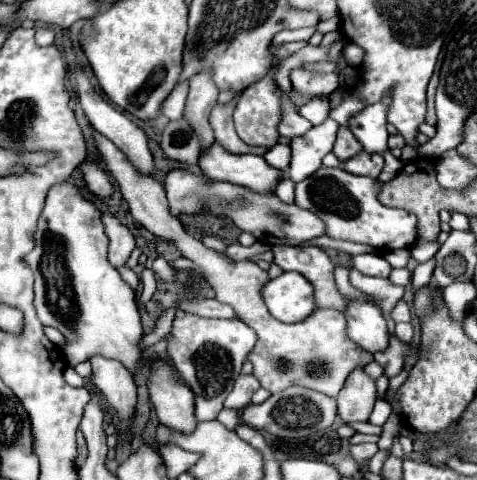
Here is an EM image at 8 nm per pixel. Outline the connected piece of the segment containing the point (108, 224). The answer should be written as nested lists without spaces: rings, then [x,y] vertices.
[[[102,214],[102,220],[108,236],[108,260],[114,268],[122,268],[126,266],[126,260],[136,246],[136,240],[130,234],[130,230],[124,224],[120,224],[118,218],[110,214]]]

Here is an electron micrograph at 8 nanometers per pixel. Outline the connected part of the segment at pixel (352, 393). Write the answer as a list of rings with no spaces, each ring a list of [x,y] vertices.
[[[356,368],[348,376],[336,400],[338,400],[338,414],[346,424],[366,422],[376,402],[376,384],[372,378],[364,374],[362,368]]]

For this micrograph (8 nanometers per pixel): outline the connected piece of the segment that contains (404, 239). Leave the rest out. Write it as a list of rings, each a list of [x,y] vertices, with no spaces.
[[[318,168],[312,176],[296,184],[296,204],[320,216],[326,226],[326,236],[330,238],[368,244],[378,250],[412,246],[416,240],[416,216],[406,210],[382,206],[376,198],[378,190],[378,180],[356,176],[342,168]]]

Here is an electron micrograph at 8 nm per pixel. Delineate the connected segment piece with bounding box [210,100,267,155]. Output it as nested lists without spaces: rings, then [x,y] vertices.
[[[232,100],[230,104],[226,106],[220,106],[216,104],[212,114],[210,114],[210,126],[214,130],[214,136],[216,136],[216,142],[220,142],[228,152],[232,154],[266,154],[267,149],[258,146],[248,146],[244,144],[236,130],[234,130],[234,122],[232,122],[232,112],[234,112],[234,106],[236,106],[236,100]]]

